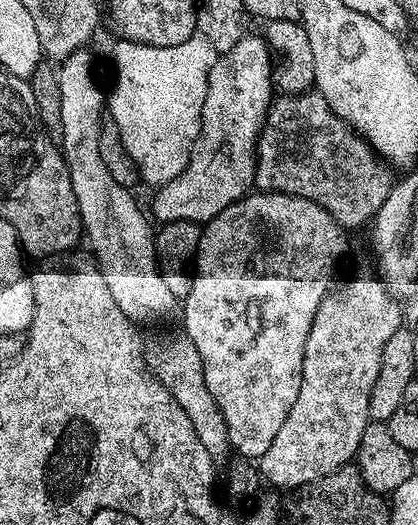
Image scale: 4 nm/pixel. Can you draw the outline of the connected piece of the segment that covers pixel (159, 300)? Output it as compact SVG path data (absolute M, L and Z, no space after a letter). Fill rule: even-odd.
M89 48L75 51L61 62L57 70L60 83L60 119L62 136L60 148L66 160L72 191L76 195L78 214L82 220L85 240L90 240L89 252L98 263L98 270L108 282L120 311L135 323L158 321L173 311L176 298L164 283L154 254L155 226L142 214L131 190L125 189L104 167L100 159L100 135L104 120L104 89L94 78L94 57Z

